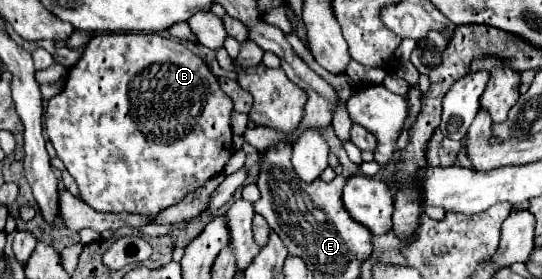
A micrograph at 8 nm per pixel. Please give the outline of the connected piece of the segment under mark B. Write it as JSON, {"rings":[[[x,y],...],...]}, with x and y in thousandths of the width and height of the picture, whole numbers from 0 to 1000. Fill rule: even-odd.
{"rings":[[[177,122],[155,172],[151,208],[125,251],[122,301],[107,344],[89,366],[85,387],[85,487],[103,530],[107,566],[144,659],[151,717],[177,760],[236,760],[236,767],[292,767],[295,753],[328,731],[343,695],[369,674],[380,645],[406,624],[421,566],[432,545],[428,459],[424,459],[428,358],[410,330],[399,272],[387,258],[380,222],[351,186],[339,158],[303,136],[295,122]]]}

